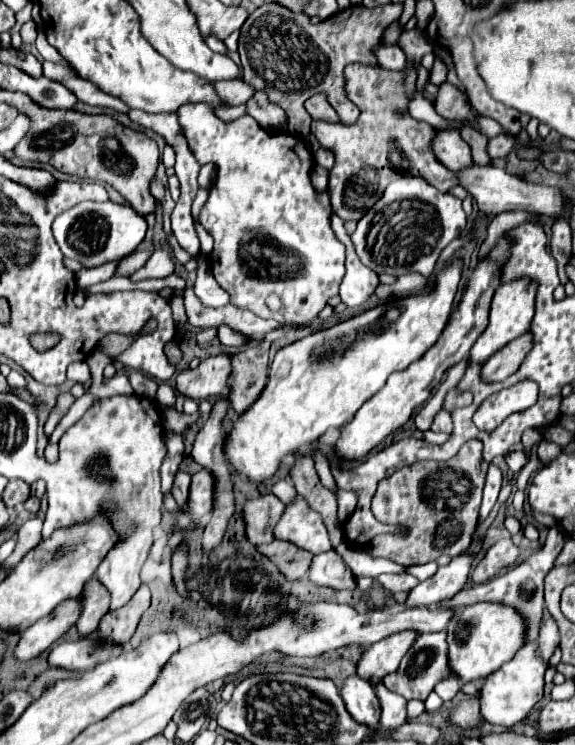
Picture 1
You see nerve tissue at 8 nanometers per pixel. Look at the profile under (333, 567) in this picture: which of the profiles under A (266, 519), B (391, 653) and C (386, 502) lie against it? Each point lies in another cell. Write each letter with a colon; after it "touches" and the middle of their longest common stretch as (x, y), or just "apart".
A: apart
B: apart
C: apart

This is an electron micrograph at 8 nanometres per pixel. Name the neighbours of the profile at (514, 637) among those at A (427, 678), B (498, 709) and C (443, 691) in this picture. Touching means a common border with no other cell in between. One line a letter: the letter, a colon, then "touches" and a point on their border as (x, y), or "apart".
A: touches (446, 653)
B: touches (503, 663)
C: touches (458, 678)

